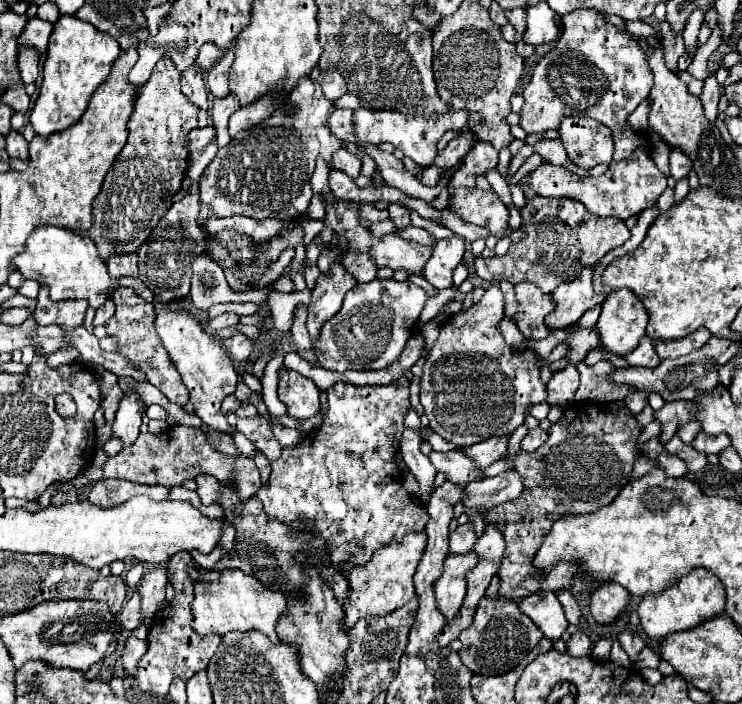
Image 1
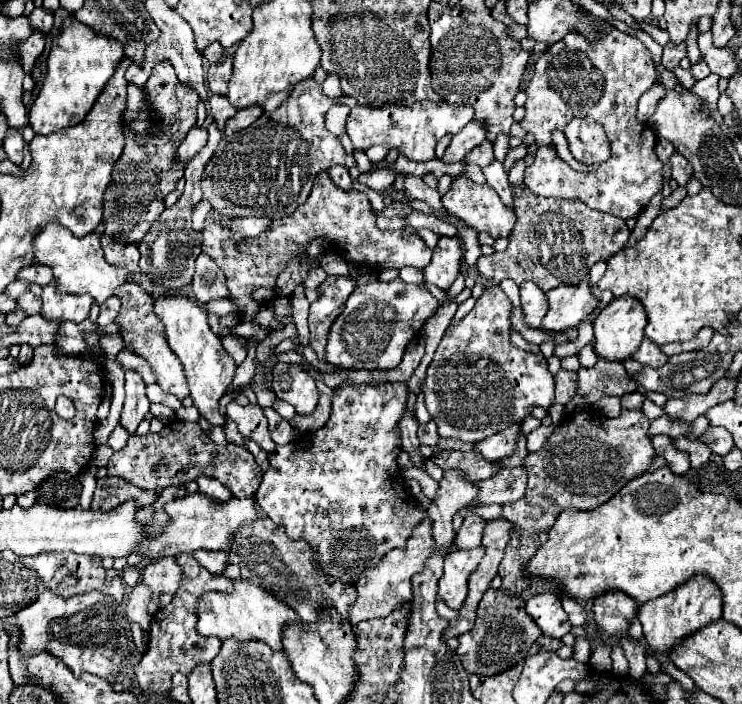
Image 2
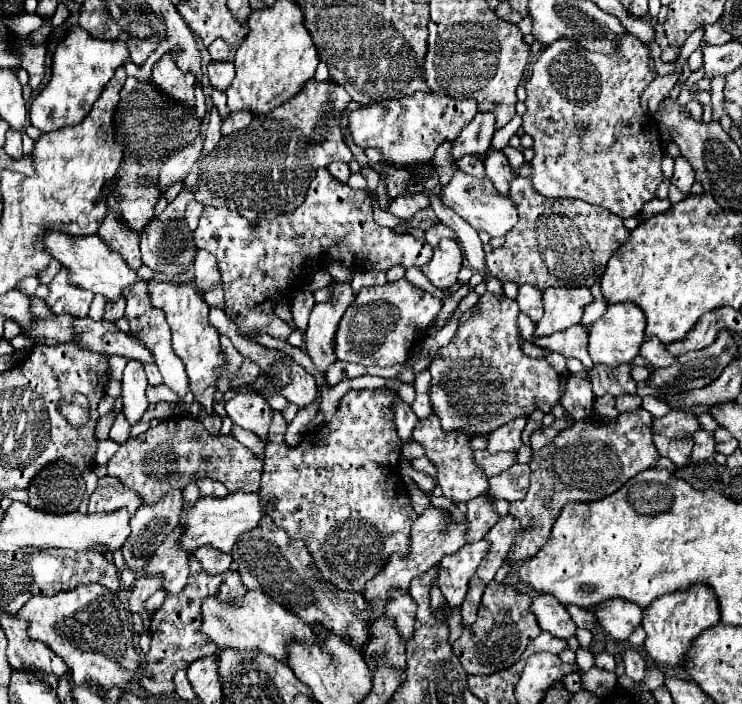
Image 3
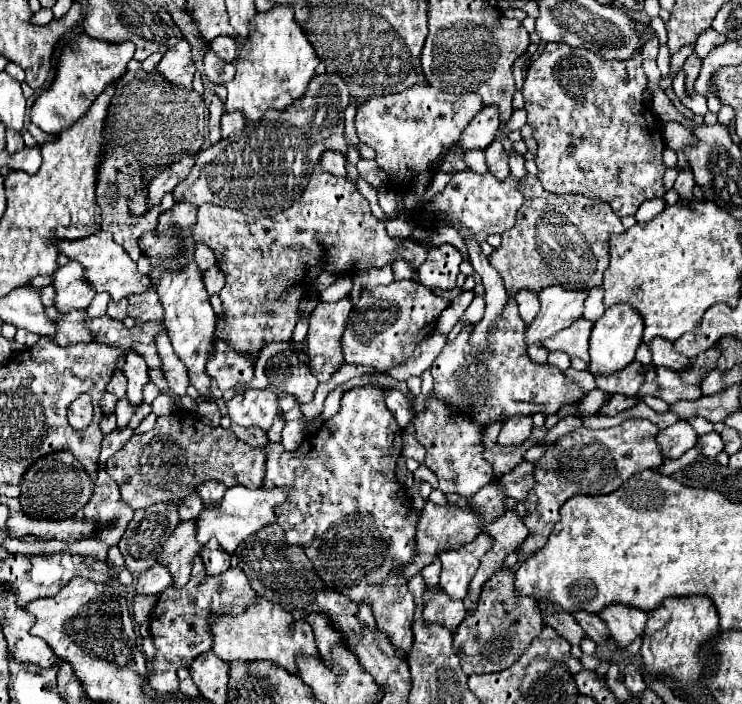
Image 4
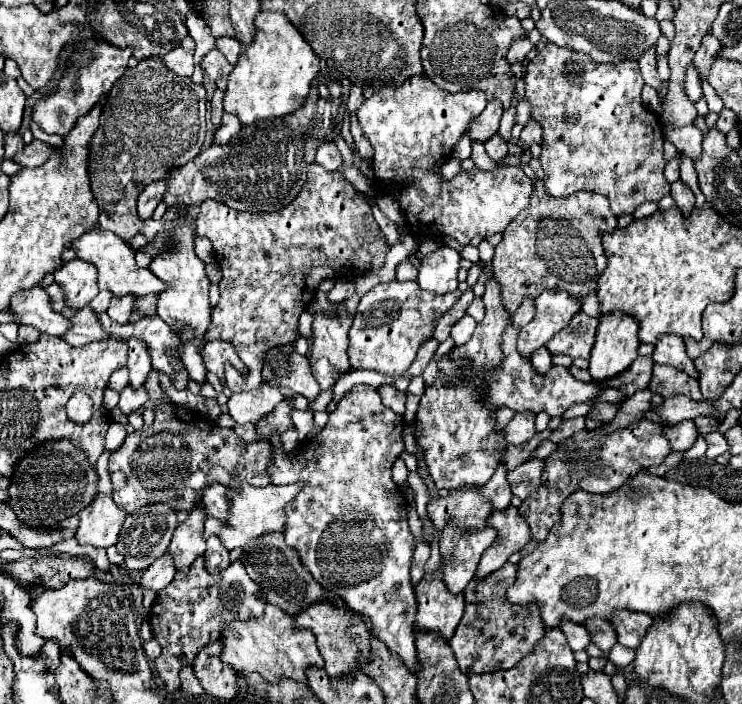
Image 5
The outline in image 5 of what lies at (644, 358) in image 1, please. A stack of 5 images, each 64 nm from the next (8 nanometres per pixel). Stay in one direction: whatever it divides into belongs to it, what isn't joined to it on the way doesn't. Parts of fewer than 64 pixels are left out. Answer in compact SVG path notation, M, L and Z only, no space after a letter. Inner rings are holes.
M672 334L660 336L660 340L654 346L654 354L652 356L654 356L656 364L672 364L674 368L686 372L688 376L698 378L694 362L684 352L684 340L678 338L678 336L672 336Z

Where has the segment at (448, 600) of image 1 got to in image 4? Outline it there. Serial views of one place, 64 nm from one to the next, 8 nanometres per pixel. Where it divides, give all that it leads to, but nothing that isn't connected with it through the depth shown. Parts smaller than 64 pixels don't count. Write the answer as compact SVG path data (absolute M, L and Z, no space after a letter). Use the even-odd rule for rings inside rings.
M480 532L476 540L460 548L452 548L452 552L440 554L440 562L442 562L440 586L444 592L448 592L448 596L458 600L468 594L468 584L478 570L480 558L490 550L492 542L494 542L492 536L488 536L486 532Z

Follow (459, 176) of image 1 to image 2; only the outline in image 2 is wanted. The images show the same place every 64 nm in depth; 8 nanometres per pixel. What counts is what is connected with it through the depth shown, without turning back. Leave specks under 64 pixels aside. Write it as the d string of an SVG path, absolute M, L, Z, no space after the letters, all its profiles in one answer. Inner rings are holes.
M486 140L482 146L474 148L474 150L466 156L466 160L476 162L478 166L486 166L486 164L490 164L492 158L494 158L494 154L492 154L492 142L488 142L488 140Z

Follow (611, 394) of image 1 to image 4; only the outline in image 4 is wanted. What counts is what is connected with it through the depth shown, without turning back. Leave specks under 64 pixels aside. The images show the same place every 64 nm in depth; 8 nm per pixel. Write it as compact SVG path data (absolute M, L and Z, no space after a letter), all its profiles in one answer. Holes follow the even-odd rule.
M636 360L616 374L596 378L598 388L608 390L612 394L626 394L626 396L636 396L642 384L644 384L644 366Z

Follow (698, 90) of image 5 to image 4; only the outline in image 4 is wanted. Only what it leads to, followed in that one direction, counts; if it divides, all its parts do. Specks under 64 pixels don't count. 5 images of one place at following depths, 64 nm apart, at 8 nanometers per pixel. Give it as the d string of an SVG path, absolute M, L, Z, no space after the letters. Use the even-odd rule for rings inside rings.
M690 54L690 56L686 58L684 66L682 66L682 70L686 72L686 92L688 92L688 96L694 96L694 94L696 94L696 90L694 90L694 82L696 82L696 78L698 78L700 64L702 64L700 58L698 58L696 54Z

